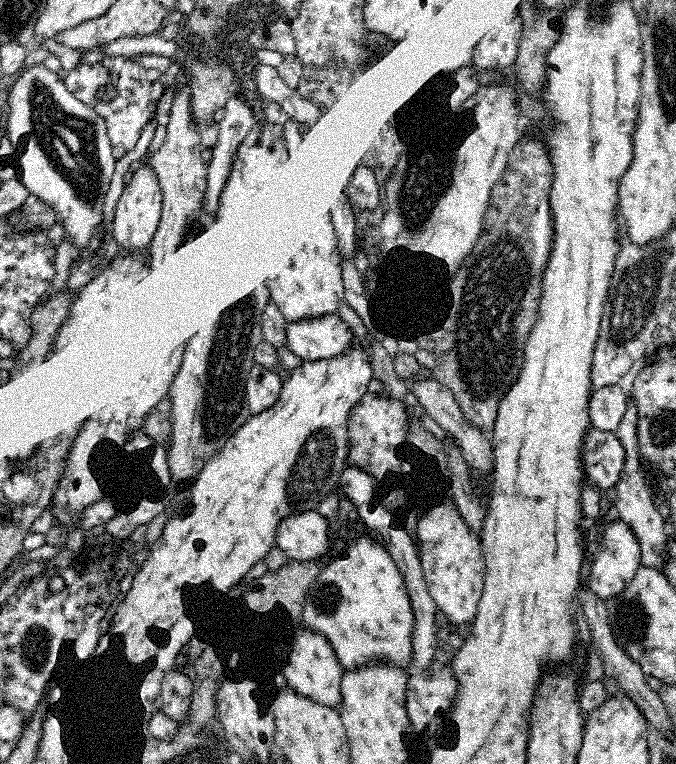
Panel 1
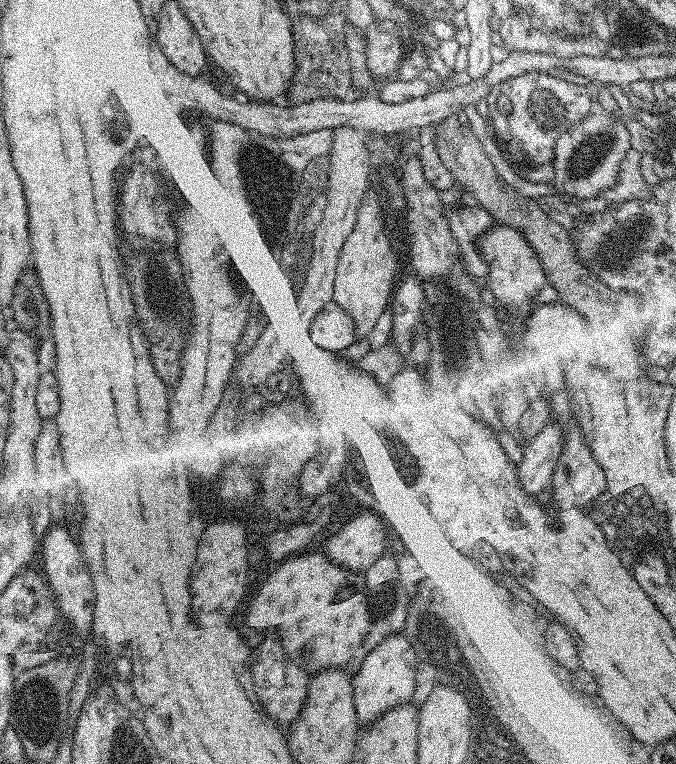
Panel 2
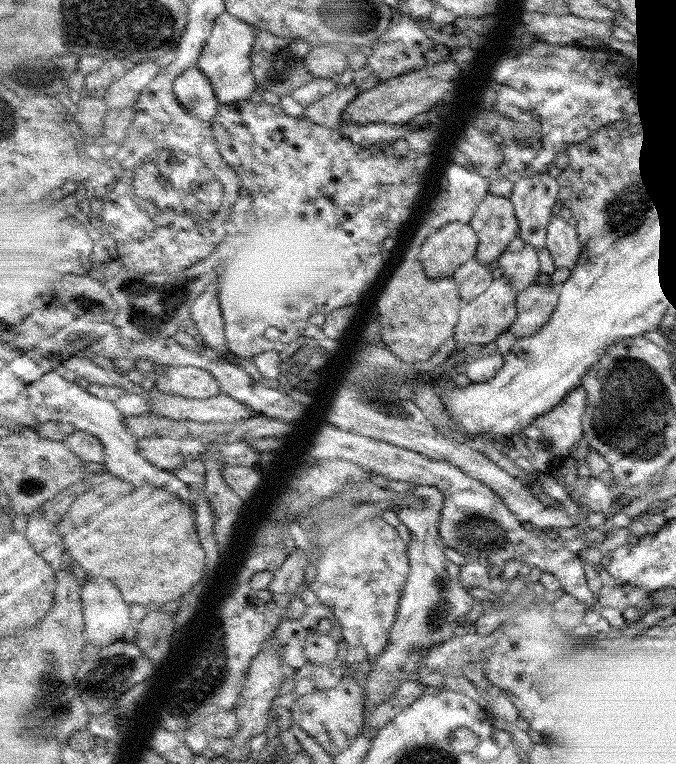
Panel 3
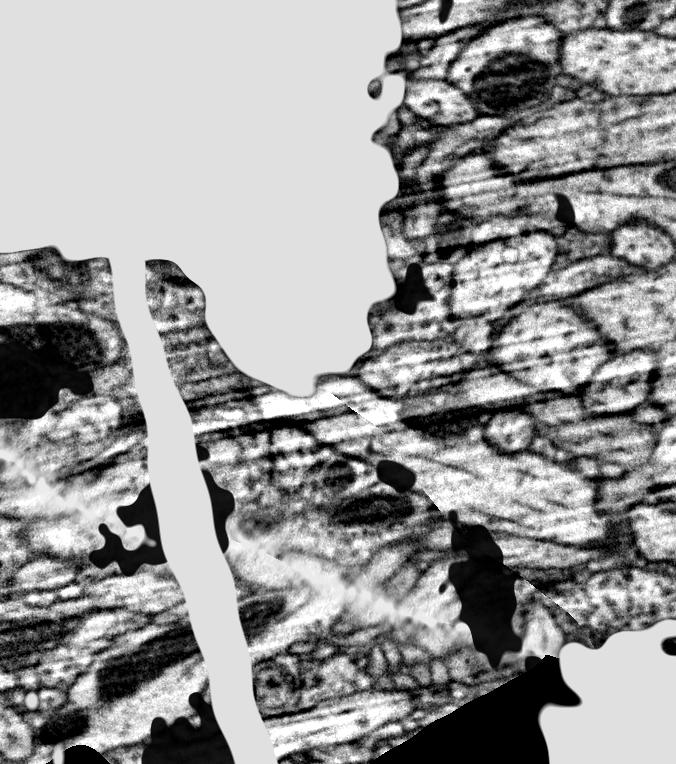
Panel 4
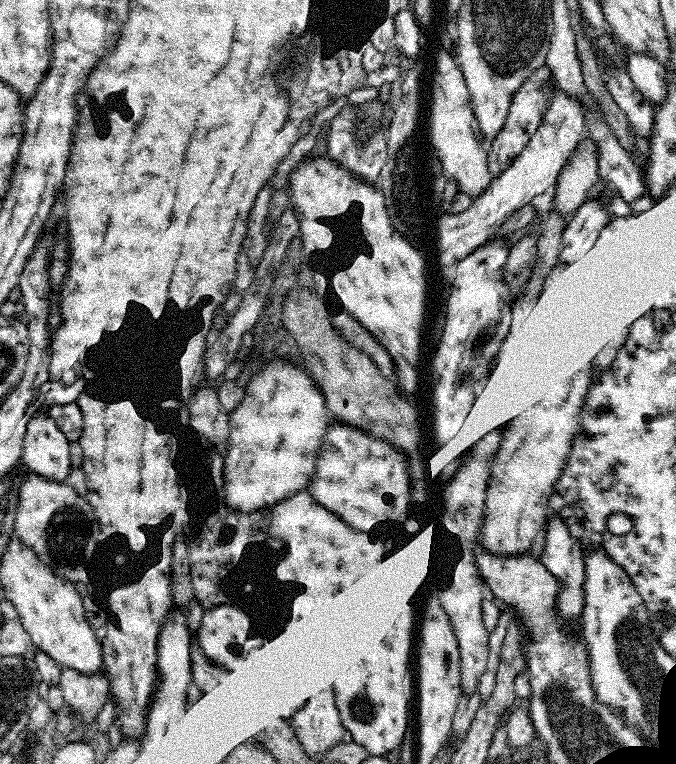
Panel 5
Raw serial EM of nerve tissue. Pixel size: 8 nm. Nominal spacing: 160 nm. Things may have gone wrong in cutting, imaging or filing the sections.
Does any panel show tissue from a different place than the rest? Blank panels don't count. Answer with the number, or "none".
3

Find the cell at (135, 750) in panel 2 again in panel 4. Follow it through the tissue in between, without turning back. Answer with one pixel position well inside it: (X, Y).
(622, 64)

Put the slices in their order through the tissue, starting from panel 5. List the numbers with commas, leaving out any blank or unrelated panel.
5, 4, 1, 2

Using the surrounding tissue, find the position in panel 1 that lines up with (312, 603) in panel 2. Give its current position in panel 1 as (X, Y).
(361, 613)

